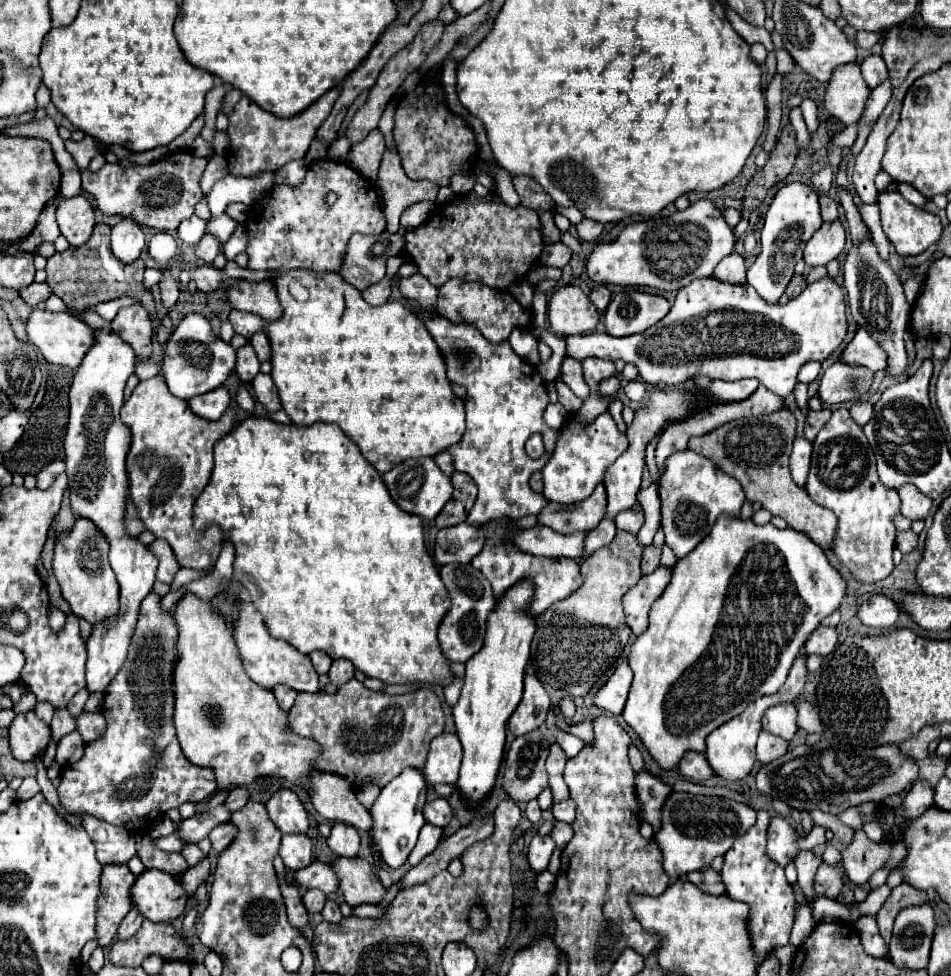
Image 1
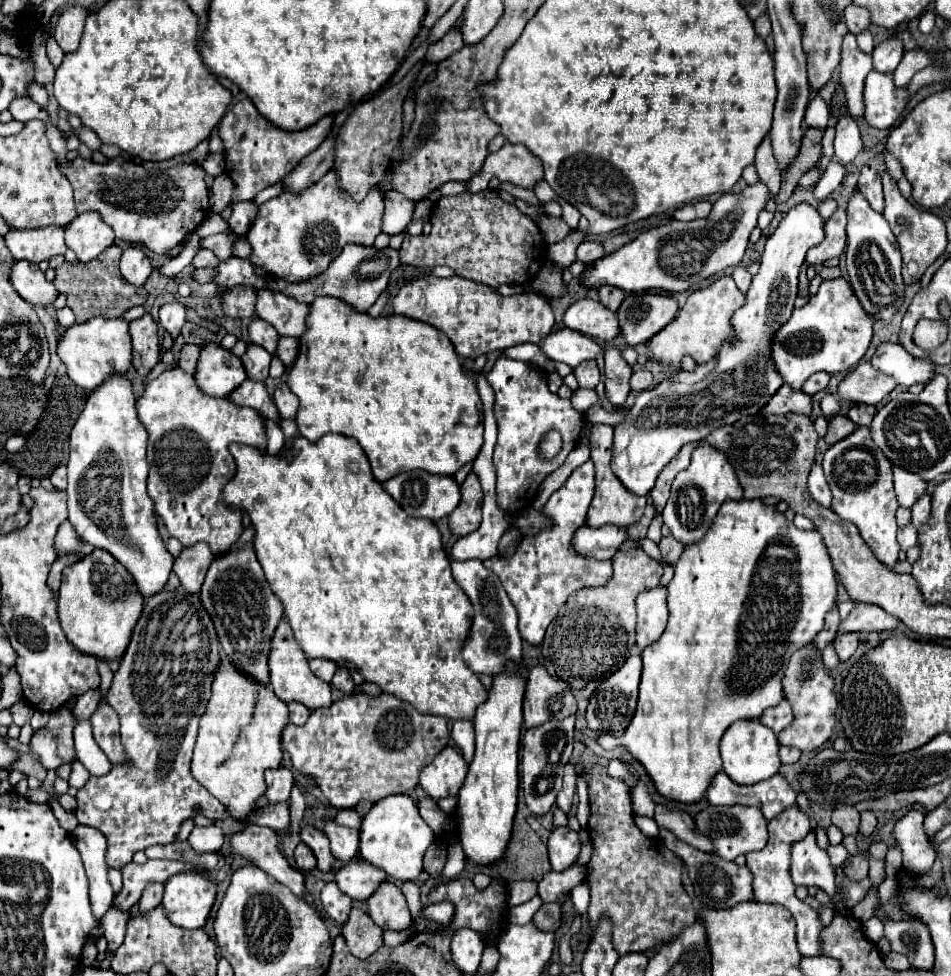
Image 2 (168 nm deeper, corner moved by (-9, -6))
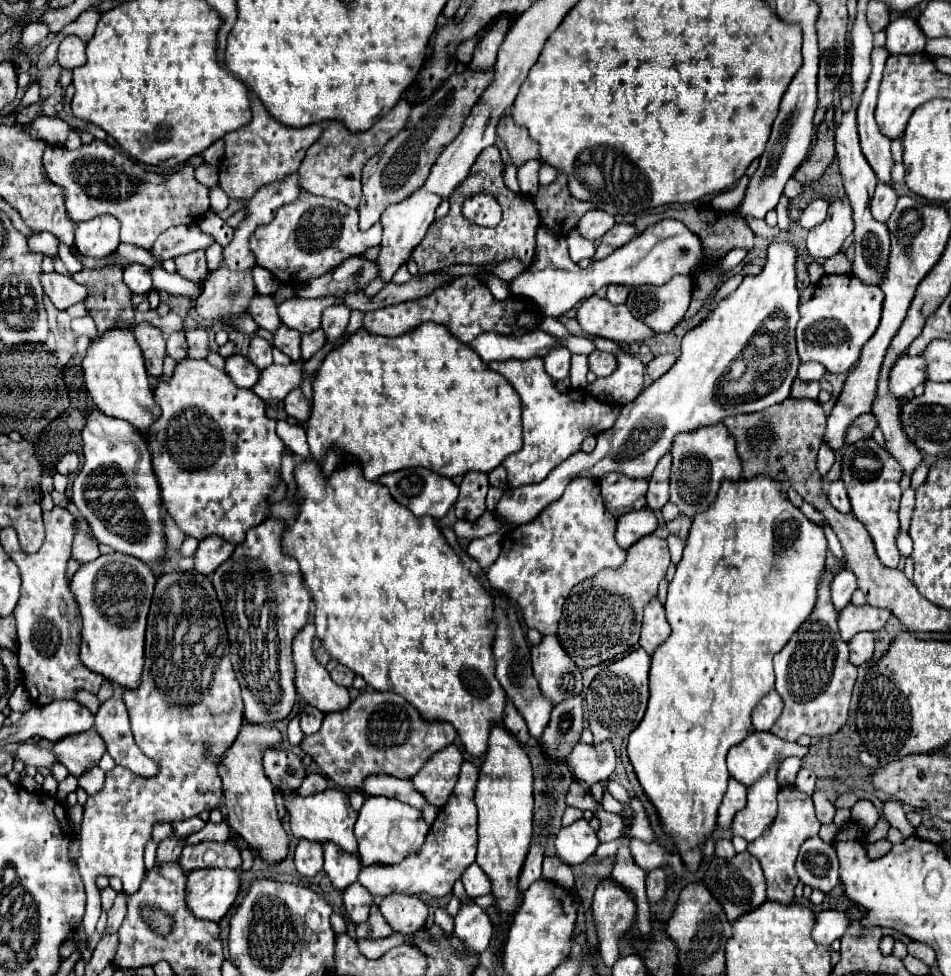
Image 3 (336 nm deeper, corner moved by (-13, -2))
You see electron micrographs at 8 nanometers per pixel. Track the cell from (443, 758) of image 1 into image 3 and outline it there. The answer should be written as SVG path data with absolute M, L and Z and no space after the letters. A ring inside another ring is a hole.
M451 745L439 751L439 755L431 757L427 765L411 781L417 787L417 791L421 791L427 797L431 805L443 807L457 783L461 765L463 755L457 745Z

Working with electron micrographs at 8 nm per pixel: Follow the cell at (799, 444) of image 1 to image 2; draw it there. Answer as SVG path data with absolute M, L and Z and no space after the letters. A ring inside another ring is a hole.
M813 465L813 469L811 469L811 473L809 473L809 493L811 493L811 497L817 501L817 503L821 503L823 507L831 507L831 499L833 499L833 495L831 495L831 489L829 489L829 483L827 483L827 479L825 479L825 475L823 475L823 469L821 469L821 465Z

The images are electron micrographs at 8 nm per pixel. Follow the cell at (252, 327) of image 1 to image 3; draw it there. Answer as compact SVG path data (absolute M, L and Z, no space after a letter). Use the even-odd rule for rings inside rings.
M281 325L277 331L273 331L273 347L281 349L293 361L301 359L299 339L301 339L301 333L295 331L295 329L291 329L291 327L285 327L285 325Z

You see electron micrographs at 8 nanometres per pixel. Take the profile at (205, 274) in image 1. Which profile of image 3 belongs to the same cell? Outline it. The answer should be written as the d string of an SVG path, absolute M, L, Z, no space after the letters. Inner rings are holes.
M269 295L253 297L249 303L249 315L253 317L253 321L257 321L259 327L267 331L275 331L281 325L277 317L277 303Z

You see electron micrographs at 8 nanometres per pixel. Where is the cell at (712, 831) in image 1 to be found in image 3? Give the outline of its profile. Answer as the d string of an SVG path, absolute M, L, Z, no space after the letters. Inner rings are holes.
M773 767L763 779L759 779L749 791L747 791L747 805L743 811L739 811L731 823L731 835L743 837L745 841L755 841L759 835L763 835L777 815L777 781L775 781L777 769Z

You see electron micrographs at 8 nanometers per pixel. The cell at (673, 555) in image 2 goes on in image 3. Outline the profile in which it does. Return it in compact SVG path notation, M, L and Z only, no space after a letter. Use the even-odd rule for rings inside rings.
M679 515L673 521L667 521L667 529L671 535L677 535L679 539L685 541L689 535L689 529L691 529L691 519L685 515Z

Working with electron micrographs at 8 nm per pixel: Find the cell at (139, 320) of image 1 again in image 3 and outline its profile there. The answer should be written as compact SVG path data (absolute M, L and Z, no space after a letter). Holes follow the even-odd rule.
M139 323L133 327L135 339L143 351L145 367L151 377L159 377L163 371L163 359L165 359L165 337L163 333L153 327L151 323Z

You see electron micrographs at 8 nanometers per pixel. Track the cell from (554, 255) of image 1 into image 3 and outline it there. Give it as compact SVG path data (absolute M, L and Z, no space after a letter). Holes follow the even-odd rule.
M615 225L613 229L609 229L601 239L599 243L605 243L605 245L611 245L613 249L619 249L623 247L627 241L631 241L635 229L633 225Z

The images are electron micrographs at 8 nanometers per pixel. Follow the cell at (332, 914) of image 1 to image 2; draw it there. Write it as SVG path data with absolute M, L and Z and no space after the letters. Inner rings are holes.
M361 909L351 911L351 919L343 925L343 937L349 951L359 959L365 959L383 945L383 929Z

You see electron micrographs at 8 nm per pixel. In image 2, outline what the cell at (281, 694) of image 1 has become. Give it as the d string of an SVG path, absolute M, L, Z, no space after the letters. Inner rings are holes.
M289 703L287 707L289 707L289 723L293 723L293 725L305 725L307 723L307 719L311 715L311 711L307 707L303 707L301 703Z

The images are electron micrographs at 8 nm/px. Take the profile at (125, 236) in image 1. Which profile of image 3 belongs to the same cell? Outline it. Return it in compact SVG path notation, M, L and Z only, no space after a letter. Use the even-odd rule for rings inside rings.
M129 263L123 269L123 277L125 277L125 285L133 291L133 293L147 293L153 285L151 285L151 271L141 265L141 263Z

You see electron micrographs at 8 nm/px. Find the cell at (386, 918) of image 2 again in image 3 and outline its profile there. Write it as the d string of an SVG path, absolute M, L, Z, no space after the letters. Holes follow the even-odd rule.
M389 895L379 905L385 921L403 935L419 931L427 919L427 907L417 895Z

